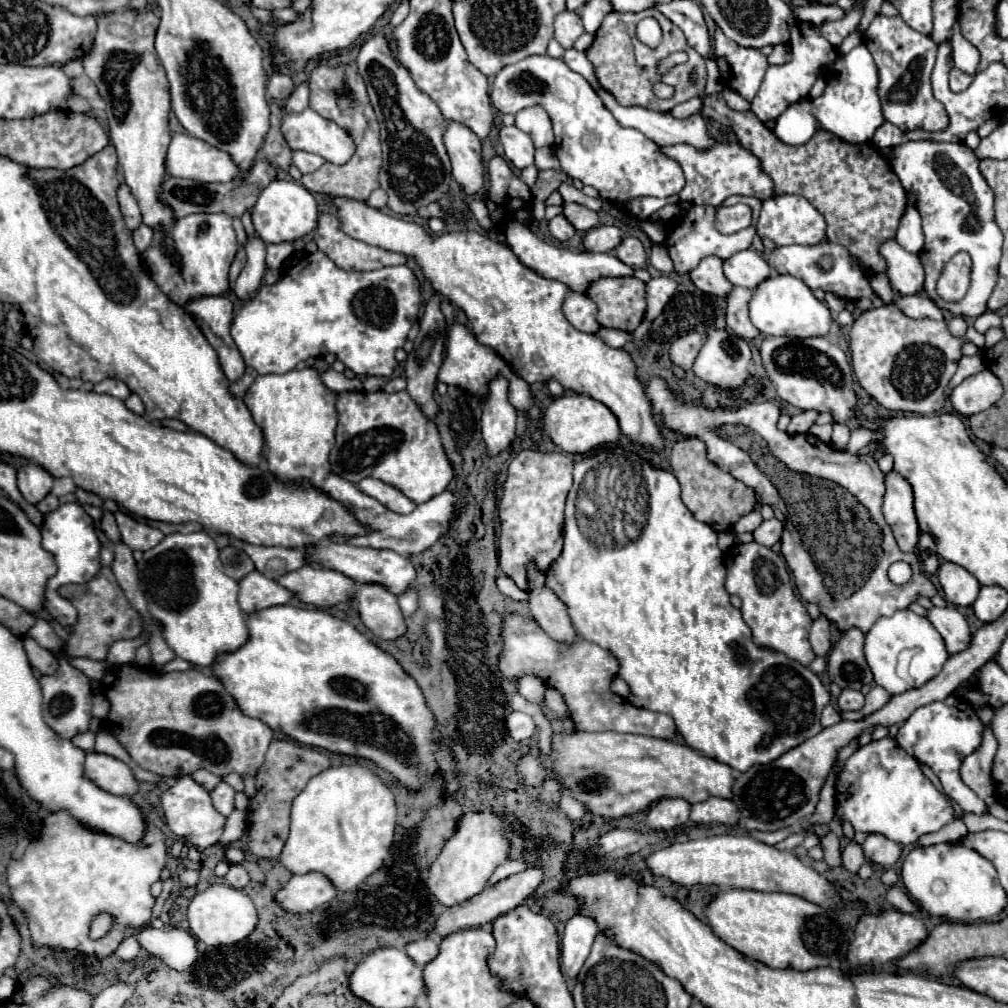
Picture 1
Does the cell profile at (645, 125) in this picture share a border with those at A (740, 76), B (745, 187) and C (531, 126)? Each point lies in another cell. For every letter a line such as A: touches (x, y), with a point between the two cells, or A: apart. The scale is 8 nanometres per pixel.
A: apart
B: touches (688, 145)
C: apart

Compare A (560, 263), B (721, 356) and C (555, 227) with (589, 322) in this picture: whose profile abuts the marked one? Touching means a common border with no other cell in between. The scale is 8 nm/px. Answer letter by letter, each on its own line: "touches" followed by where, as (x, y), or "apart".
A: touches (578, 293)
B: apart
C: apart

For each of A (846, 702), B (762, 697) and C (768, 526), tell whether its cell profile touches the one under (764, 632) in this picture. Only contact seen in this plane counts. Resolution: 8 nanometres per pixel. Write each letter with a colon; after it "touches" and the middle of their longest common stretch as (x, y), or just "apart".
A: apart
B: touches (767, 647)
C: touches (762, 544)

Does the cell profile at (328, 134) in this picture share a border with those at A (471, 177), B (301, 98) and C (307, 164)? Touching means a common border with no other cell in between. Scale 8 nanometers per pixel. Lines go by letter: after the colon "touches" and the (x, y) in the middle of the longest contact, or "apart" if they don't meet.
A: apart
B: touches (296, 113)
C: touches (312, 153)

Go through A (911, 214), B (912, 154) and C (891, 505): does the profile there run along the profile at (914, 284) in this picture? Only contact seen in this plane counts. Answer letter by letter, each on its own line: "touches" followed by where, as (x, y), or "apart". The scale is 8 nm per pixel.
A: touches (904, 248)
B: touches (923, 272)
C: apart

